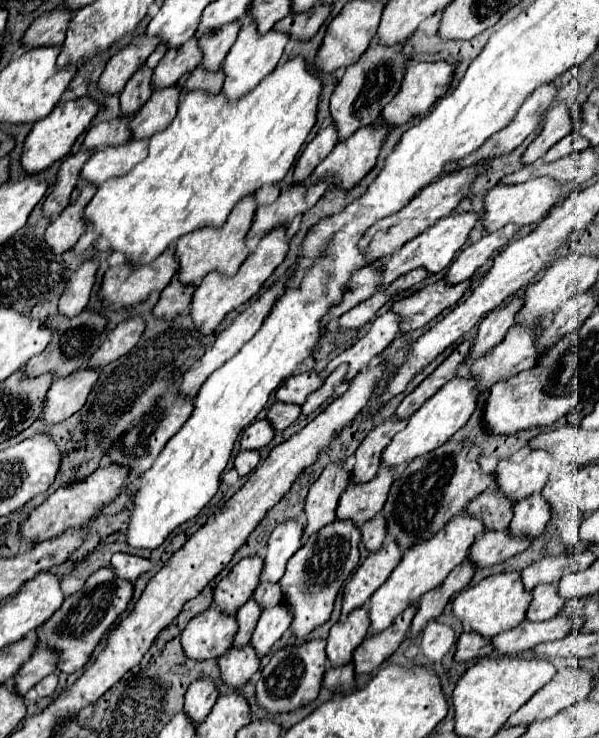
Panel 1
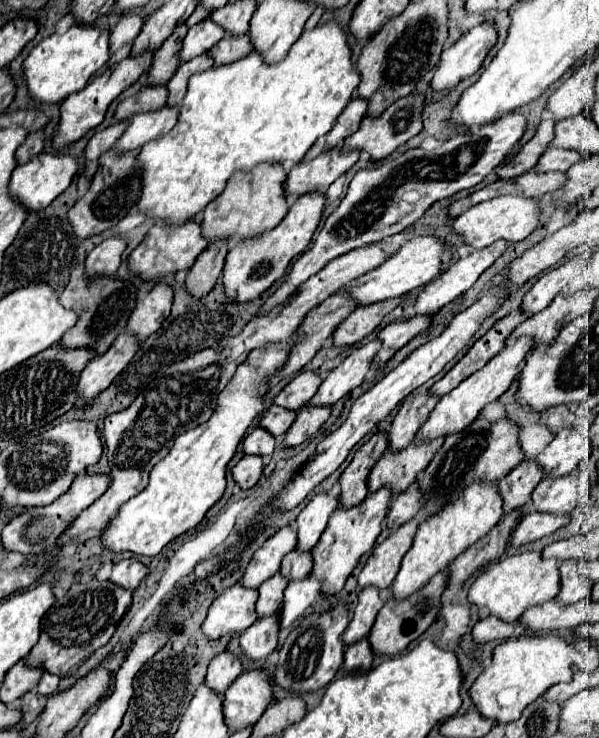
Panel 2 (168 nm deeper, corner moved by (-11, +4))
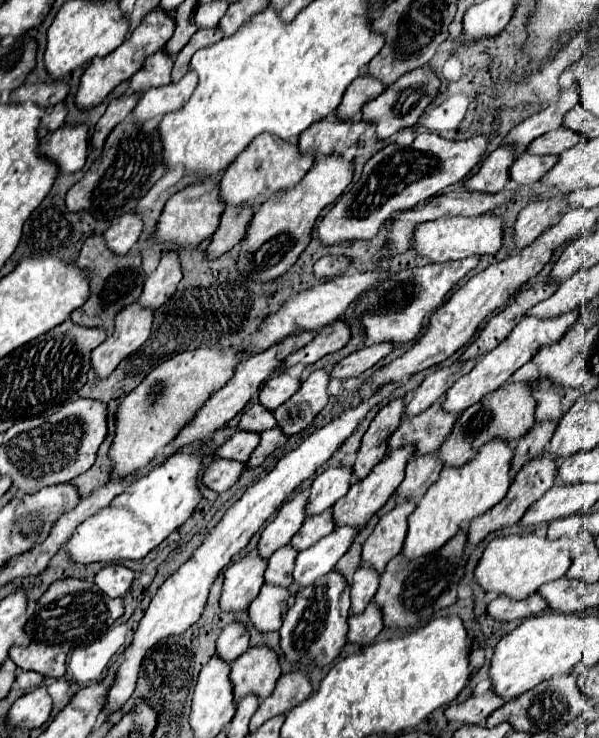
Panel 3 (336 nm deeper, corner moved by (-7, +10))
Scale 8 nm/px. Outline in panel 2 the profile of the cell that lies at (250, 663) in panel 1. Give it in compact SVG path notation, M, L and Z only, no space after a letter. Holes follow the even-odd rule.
M277 615L269 619L257 619L239 639L241 651L249 661L265 659L277 647L279 635L279 621Z

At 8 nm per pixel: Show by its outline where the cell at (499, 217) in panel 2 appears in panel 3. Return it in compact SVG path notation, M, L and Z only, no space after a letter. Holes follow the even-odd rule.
M485 213L479 217L443 217L415 227L413 249L431 263L447 263L471 255L495 255L501 247L501 237L501 219L495 215Z

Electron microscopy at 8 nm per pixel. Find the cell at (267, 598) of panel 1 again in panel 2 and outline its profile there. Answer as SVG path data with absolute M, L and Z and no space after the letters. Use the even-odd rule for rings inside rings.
M291 551L283 557L283 563L281 563L281 575L287 577L289 581L295 581L295 579L303 579L309 575L313 563L311 563L311 551L305 551L305 553L299 553L299 551Z

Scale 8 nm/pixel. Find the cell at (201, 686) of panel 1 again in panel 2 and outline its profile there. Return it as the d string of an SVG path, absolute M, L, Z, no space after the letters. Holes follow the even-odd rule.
M229 651L217 655L207 669L207 687L211 687L217 695L225 695L229 685L241 675L241 659L231 655Z

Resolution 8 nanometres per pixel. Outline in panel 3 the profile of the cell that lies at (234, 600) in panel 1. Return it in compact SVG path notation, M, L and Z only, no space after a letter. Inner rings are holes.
M307 491L297 493L295 497L287 499L277 517L273 519L273 523L269 523L265 527L265 531L261 533L259 539L259 555L269 559L281 545L287 545L291 541L291 537L301 529L303 521L305 521L305 505L307 505Z

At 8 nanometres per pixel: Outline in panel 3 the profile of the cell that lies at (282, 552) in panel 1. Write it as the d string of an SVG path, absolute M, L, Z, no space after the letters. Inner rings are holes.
M327 467L319 477L315 477L311 489L309 489L309 503L307 503L307 515L317 515L329 507L335 505L337 499L341 499L353 483L353 469L351 467Z

